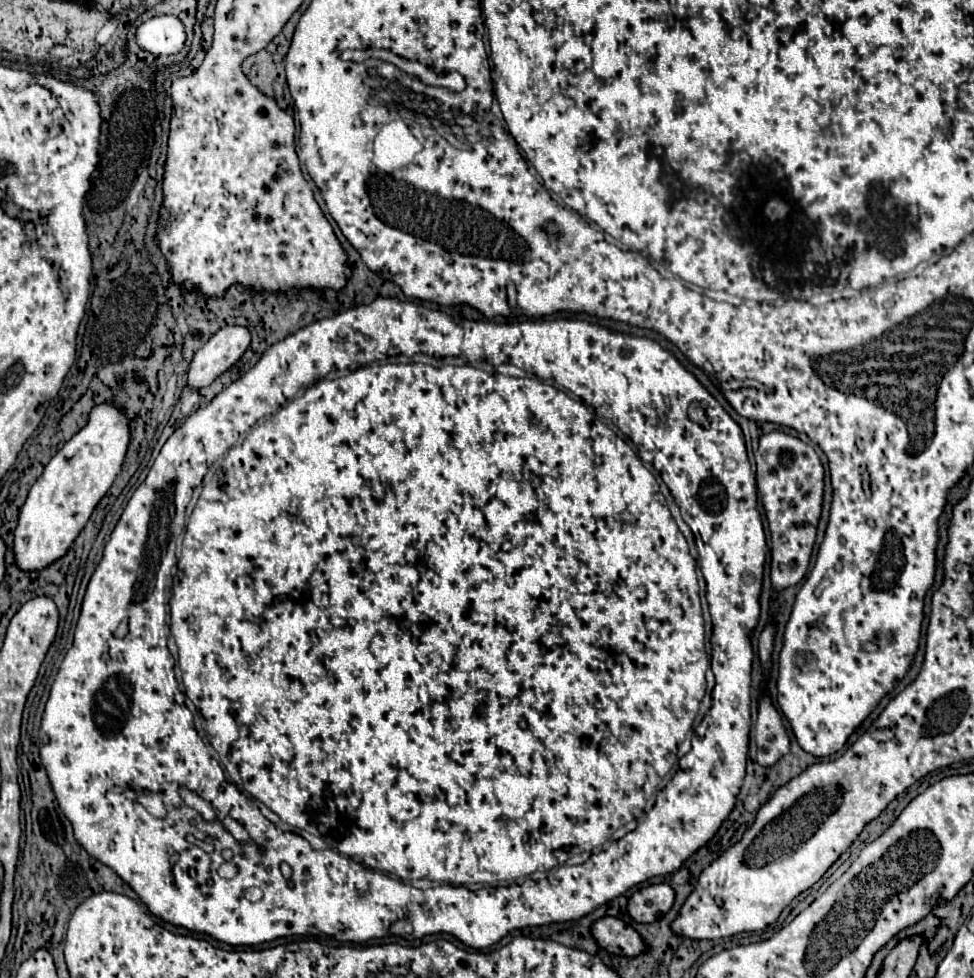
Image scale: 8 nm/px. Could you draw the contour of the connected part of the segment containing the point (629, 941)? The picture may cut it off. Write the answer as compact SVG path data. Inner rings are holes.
M603 917L597 923L593 923L591 933L603 949L607 949L609 953L615 953L615 955L633 957L633 955L641 955L645 951L645 943L643 943L641 935L621 919Z

